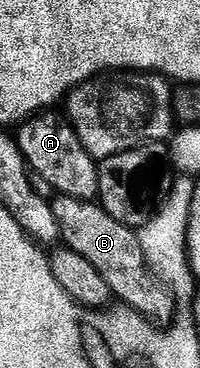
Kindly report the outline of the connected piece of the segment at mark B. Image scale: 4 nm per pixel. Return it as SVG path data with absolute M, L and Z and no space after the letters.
M56 195L51 200L51 209L59 223L62 243L81 254L81 258L86 258L97 269L97 274L109 282L112 297L120 305L140 312L147 320L159 324L172 319L177 310L177 302L148 268L136 229L117 222L117 218L113 218L98 203L89 200Z

